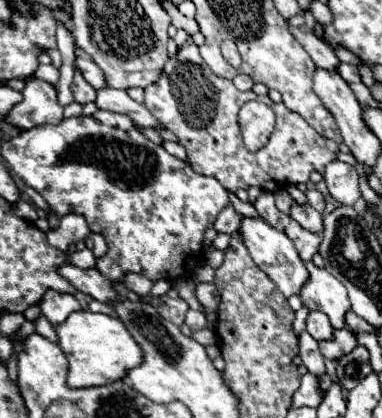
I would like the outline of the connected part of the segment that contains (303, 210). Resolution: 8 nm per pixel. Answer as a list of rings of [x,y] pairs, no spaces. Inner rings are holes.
[[[292,205],[290,209],[290,217],[300,223],[306,231],[312,231],[312,233],[320,233],[322,231],[322,215],[310,207],[310,205]]]

